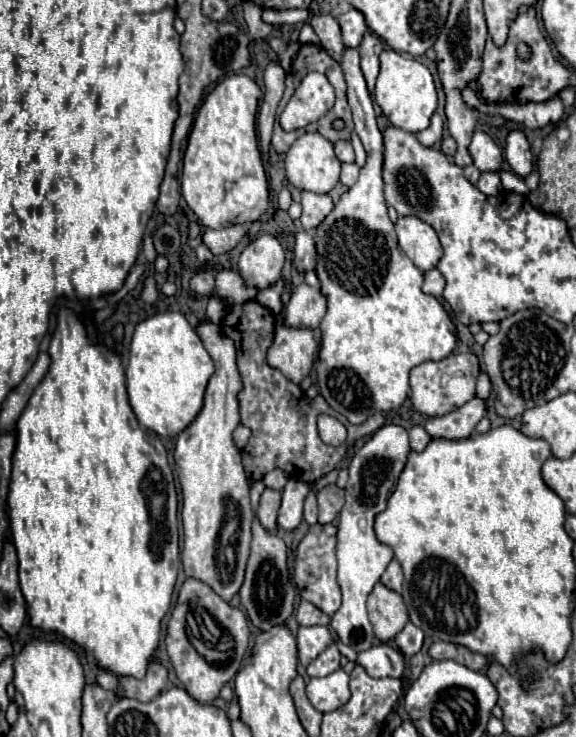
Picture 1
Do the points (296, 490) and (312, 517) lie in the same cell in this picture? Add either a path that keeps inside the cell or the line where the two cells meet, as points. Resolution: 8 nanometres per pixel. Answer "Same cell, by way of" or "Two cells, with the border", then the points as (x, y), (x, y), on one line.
Two cells, with the border (303, 519), (304, 501), (306, 500), (306, 497), (309, 493), (308, 484)

